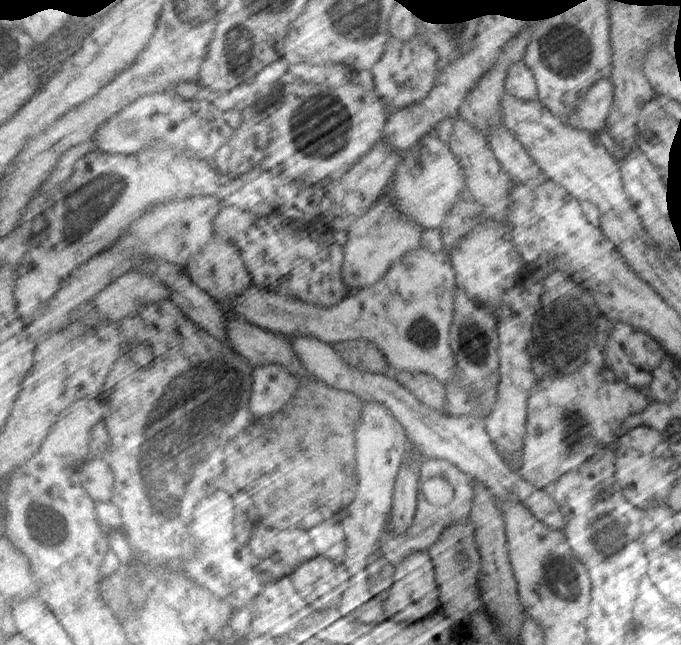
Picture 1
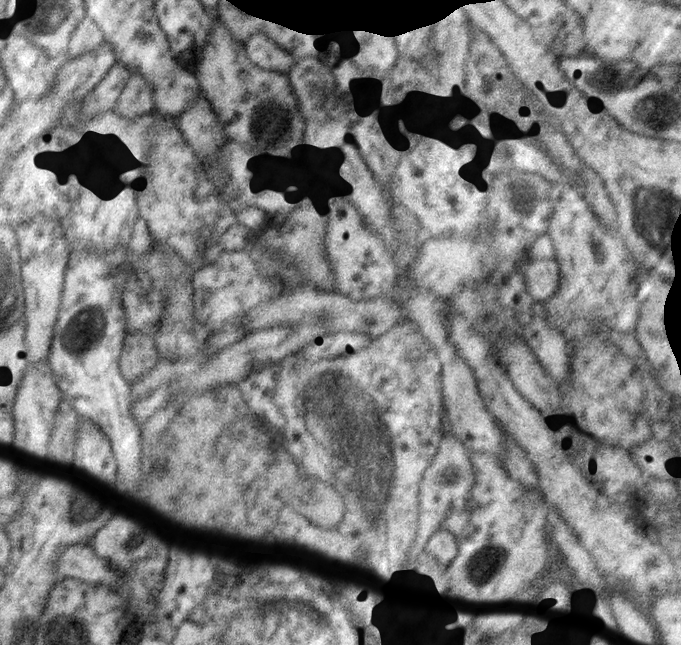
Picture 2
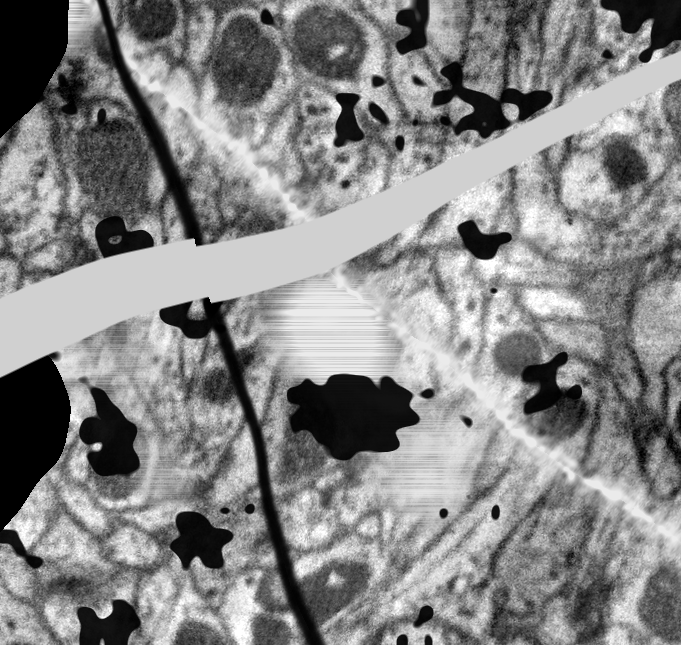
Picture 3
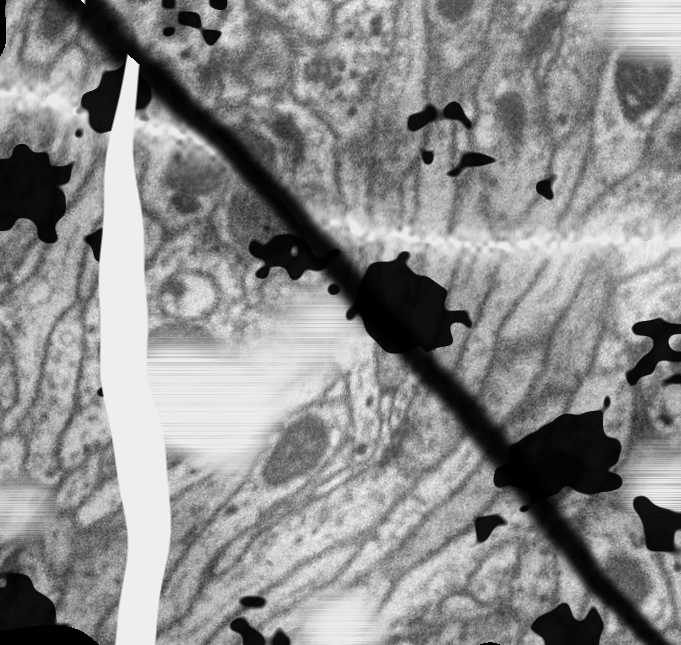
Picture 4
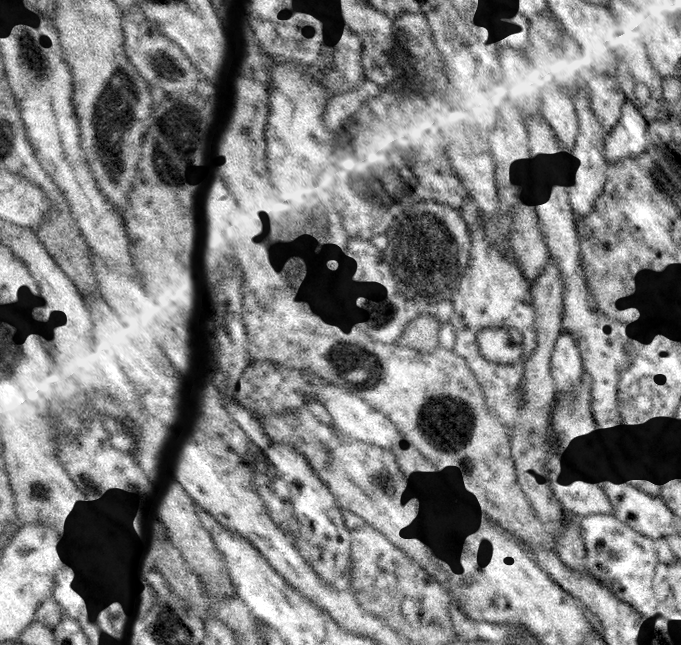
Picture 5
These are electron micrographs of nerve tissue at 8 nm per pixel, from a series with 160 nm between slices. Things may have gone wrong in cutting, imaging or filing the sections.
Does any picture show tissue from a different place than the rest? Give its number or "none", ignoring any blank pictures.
none

